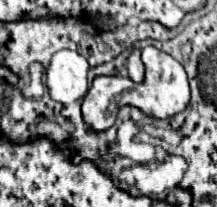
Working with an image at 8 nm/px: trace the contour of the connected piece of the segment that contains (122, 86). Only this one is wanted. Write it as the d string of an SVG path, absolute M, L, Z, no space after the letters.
M156 47L142 49L142 63L146 67L146 79L142 85L138 85L130 77L122 77L122 75L94 79L92 87L88 89L88 93L82 101L82 117L90 125L92 131L96 131L96 133L108 131L114 125L120 107L124 107L124 105L138 107L140 111L144 111L156 119L168 119L186 109L186 105L190 101L190 89L188 89L188 79L186 79L184 67L174 57L170 57L168 53L164 53Z

